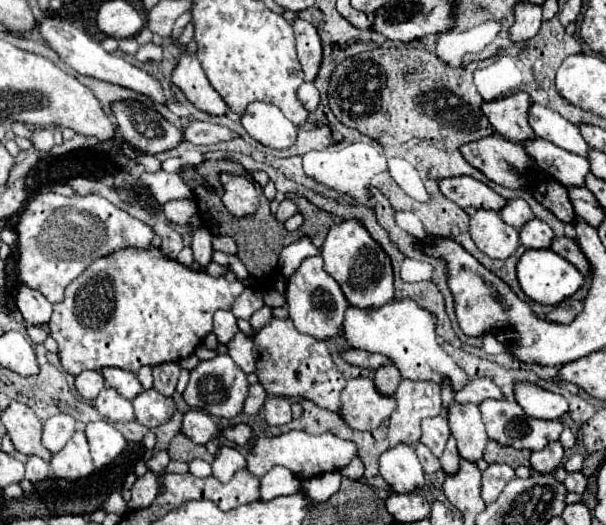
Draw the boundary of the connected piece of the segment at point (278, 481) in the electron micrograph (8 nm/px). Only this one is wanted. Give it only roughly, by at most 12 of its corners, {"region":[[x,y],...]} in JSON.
{"region":[[286,468],[262,478],[262,500],[294,494],[301,480]]}

